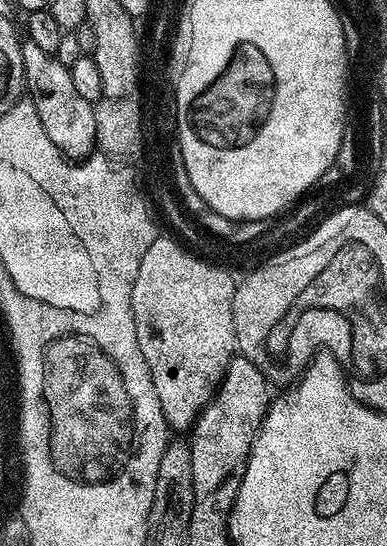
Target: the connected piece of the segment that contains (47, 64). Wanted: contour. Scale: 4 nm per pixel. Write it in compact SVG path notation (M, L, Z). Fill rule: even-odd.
M22 39L21 53L25 67L25 88L28 99L33 101L39 114L39 122L43 122L43 130L47 130L47 138L55 142L55 146L70 161L81 162L94 155L97 145L95 124L96 110L94 105L75 90L75 82L71 82L69 66L59 62L54 53L39 50L35 42Z

